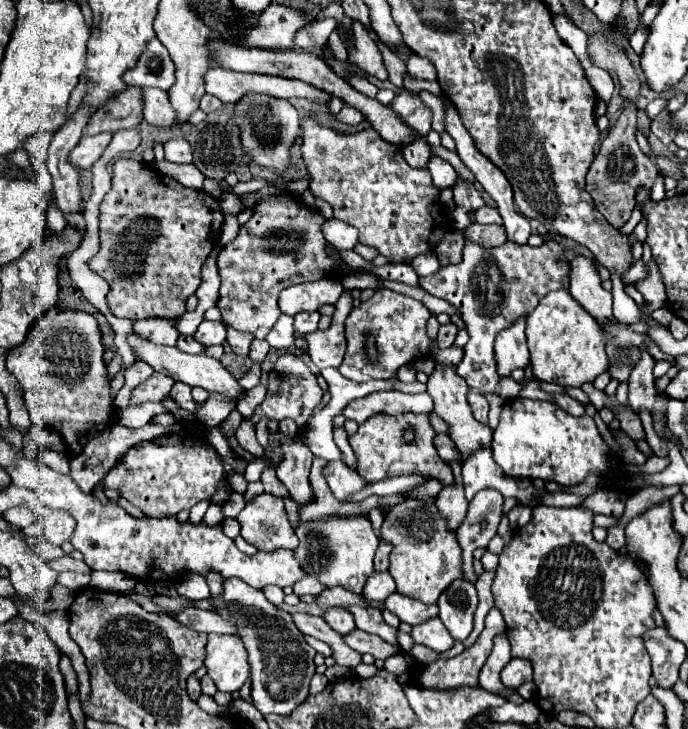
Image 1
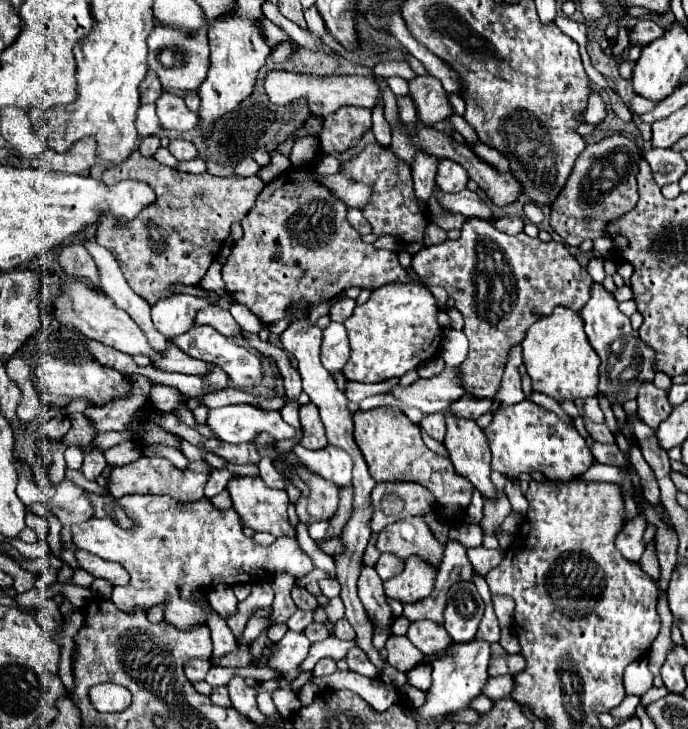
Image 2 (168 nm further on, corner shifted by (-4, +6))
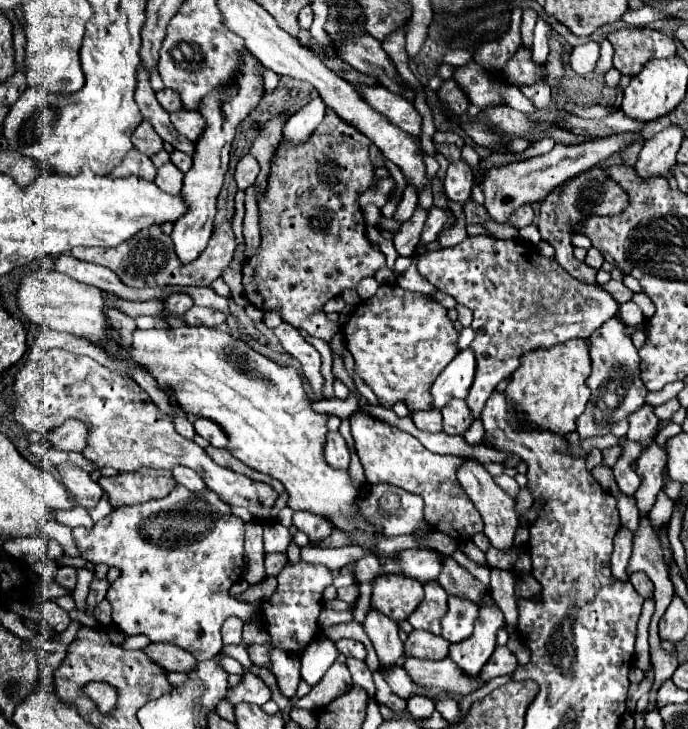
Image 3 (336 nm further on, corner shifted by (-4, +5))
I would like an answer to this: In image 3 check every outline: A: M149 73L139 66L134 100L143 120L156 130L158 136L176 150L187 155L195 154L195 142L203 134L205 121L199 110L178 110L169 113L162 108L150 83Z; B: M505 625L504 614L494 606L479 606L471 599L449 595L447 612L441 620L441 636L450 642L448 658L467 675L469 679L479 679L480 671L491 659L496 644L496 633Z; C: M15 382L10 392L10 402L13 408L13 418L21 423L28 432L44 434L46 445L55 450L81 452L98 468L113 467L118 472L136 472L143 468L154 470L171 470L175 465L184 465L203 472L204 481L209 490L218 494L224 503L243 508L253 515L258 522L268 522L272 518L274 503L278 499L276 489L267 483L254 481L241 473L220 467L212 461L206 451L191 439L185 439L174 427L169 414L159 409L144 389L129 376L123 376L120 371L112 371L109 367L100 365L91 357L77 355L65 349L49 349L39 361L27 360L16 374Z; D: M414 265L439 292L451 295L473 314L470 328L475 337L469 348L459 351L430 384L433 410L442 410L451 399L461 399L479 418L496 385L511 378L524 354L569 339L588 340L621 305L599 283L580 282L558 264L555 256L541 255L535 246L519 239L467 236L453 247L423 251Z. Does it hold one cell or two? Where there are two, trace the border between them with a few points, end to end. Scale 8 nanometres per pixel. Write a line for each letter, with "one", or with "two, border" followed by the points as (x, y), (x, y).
A: two, border (169, 113), (171, 124), (185, 137), (194, 142)
B: two, border (479, 606), (478, 617), (473, 624), (472, 632), (466, 638), (450, 643)
C: two, border (44, 434), (69, 417), (79, 418), (88, 427), (87, 442), (80, 451)
D: two, border (470, 348), (475, 358), (475, 366), (473, 379), (465, 399)

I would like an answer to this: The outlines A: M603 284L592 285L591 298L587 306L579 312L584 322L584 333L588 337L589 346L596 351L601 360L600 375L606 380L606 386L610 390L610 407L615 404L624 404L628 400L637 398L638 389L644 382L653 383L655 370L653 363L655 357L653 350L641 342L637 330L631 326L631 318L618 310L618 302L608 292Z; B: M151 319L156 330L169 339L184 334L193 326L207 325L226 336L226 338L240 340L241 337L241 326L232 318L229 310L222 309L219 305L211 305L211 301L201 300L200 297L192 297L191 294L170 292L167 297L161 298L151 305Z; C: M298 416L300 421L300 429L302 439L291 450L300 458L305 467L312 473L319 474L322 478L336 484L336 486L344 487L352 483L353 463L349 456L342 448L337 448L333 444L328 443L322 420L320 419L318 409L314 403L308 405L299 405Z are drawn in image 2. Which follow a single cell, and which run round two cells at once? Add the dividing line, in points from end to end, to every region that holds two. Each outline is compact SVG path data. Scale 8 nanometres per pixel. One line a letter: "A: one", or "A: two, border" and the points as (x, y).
A: one
B: two, border (210, 305), (204, 306), (192, 318), (193, 325)
C: two, border (298, 443), (306, 448), (320, 448), (328, 444)

